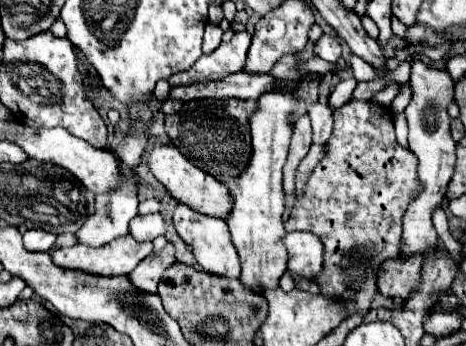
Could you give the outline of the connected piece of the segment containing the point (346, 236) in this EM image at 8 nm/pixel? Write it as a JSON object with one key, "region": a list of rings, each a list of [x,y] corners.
{"region":[[[349,101],[333,111],[335,129],[327,141],[329,153],[309,175],[303,197],[295,199],[289,221],[285,221],[287,231],[311,231],[325,245],[323,273],[317,277],[317,285],[323,295],[337,297],[345,303],[347,311],[367,313],[371,309],[373,295],[377,291],[375,273],[385,259],[399,257],[401,243],[401,217],[415,195],[415,155],[395,141],[393,117],[387,107],[373,101]]]}

